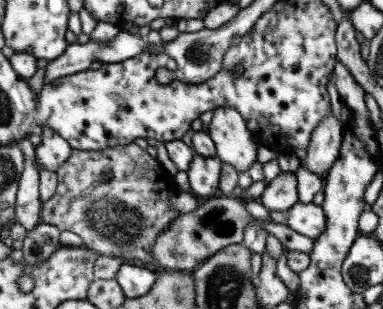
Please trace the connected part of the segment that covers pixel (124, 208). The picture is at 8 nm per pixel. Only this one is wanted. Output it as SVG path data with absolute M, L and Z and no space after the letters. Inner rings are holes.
M136 143L104 150L72 148L70 156L55 171L57 189L50 198L42 202L40 222L55 226L60 231L70 230L78 234L83 240L82 246L100 256L111 256L122 262L138 263L147 268L154 266L154 260L150 256L152 243L181 214L170 203L170 198L178 194L175 176L166 172L156 157L152 157Z

